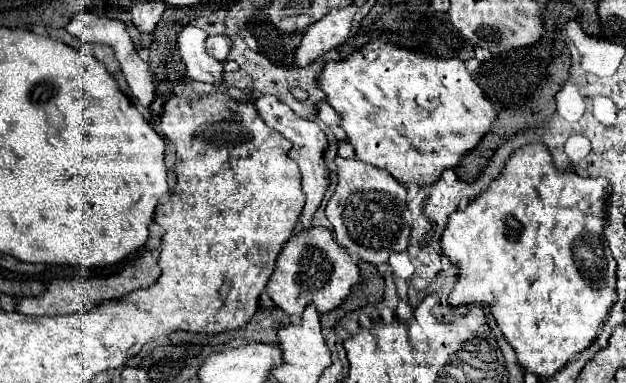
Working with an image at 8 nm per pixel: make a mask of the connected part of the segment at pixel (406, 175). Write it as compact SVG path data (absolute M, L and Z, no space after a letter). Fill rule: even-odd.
M384 40L368 42L346 60L328 62L318 82L328 94L328 104L340 112L342 128L350 138L348 142L356 148L358 160L388 170L404 186L432 184L446 168L458 166L462 156L478 146L498 116L498 110L484 96L476 80L466 72L466 66L460 58L444 60L400 48Z

